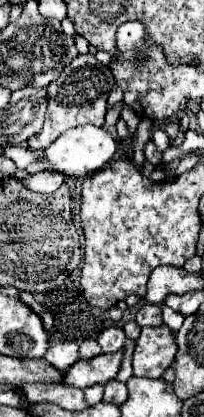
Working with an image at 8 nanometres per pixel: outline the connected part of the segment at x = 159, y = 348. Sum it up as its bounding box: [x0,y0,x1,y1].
[133,323,177,379]

